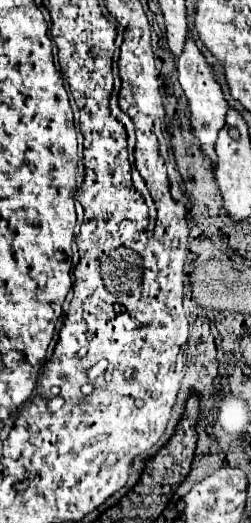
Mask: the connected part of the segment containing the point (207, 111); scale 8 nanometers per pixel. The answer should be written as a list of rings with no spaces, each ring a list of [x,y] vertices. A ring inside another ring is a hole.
[[[188,36],[184,42],[184,50],[178,58],[178,78],[182,84],[182,90],[190,102],[190,124],[200,140],[200,148],[208,154],[212,166],[216,162],[216,152],[214,152],[214,142],[216,142],[216,134],[220,130],[220,126],[224,126],[224,114],[228,110],[228,102],[224,100],[222,88],[216,80],[216,72],[212,70],[212,66],[208,64],[208,60],[204,58],[204,54],[200,52],[200,48],[196,46],[194,38]]]

